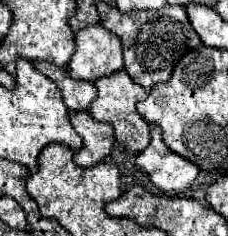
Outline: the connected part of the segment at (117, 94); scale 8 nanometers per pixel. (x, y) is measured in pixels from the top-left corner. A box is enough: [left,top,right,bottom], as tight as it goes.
[90,70,150,152]

